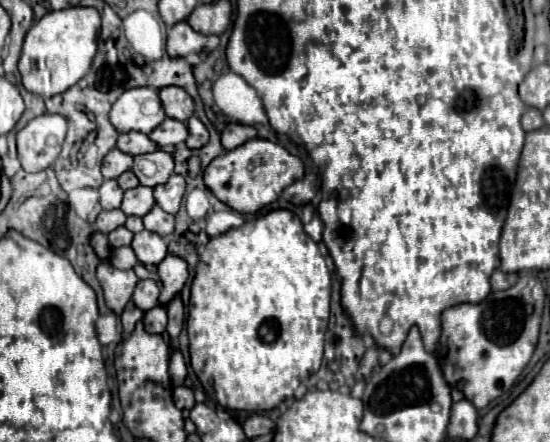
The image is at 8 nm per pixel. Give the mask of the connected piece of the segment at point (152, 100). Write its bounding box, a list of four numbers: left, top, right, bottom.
[111,88,167,134]

